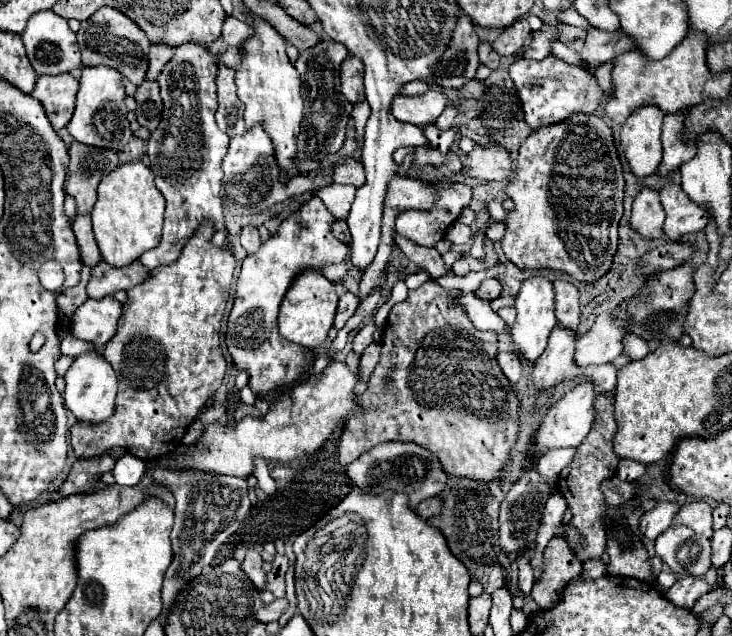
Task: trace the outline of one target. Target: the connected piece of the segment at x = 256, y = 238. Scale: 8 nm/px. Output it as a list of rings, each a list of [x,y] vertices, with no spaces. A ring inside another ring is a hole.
[[[245,226],[241,228],[241,246],[247,250],[247,254],[253,254],[257,252],[257,248],[261,246],[261,236],[259,236],[259,230],[255,226]]]

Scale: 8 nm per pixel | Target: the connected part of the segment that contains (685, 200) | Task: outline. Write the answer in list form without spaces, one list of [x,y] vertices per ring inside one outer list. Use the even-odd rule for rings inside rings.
[[[665,182],[661,188],[661,204],[665,208],[665,234],[679,240],[683,234],[699,232],[707,226],[709,214],[701,210],[675,182]]]

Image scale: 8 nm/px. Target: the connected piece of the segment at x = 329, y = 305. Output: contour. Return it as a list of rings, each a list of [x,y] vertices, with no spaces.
[[[321,272],[301,274],[287,292],[279,310],[279,334],[289,342],[303,348],[319,348],[327,340],[327,332],[333,328],[333,318],[337,312],[335,284],[331,284]]]

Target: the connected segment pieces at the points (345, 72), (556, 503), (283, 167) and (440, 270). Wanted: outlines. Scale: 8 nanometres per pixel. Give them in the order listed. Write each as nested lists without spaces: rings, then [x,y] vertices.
[[[347,54],[341,62],[341,92],[349,102],[361,102],[365,98],[363,90],[363,64],[357,56]]]
[[[555,492],[547,502],[545,502],[545,510],[543,510],[543,524],[537,532],[537,538],[535,541],[536,552],[535,556],[531,560],[533,566],[535,581],[541,576],[543,571],[543,548],[547,546],[547,542],[553,538],[553,532],[555,528],[563,522],[563,514],[567,510],[567,502],[565,498]]]
[[[253,14],[251,18],[255,20],[253,24],[255,34],[241,46],[241,50],[245,52],[245,58],[235,74],[239,100],[245,104],[245,128],[251,130],[257,124],[265,128],[265,132],[269,134],[275,146],[277,166],[281,174],[285,174],[287,180],[291,180],[299,176],[295,154],[297,154],[297,138],[301,134],[301,122],[303,122],[301,80],[285,54],[285,40],[277,34],[277,30],[261,22]]]
[[[393,234],[395,238],[395,244],[403,250],[403,254],[413,262],[417,264],[421,270],[425,270],[427,274],[431,274],[431,278],[441,278],[445,274],[453,274],[451,268],[445,266],[443,262],[443,256],[435,250],[435,248],[423,248],[423,246],[417,246],[409,240],[403,240],[403,236],[397,236]]]

